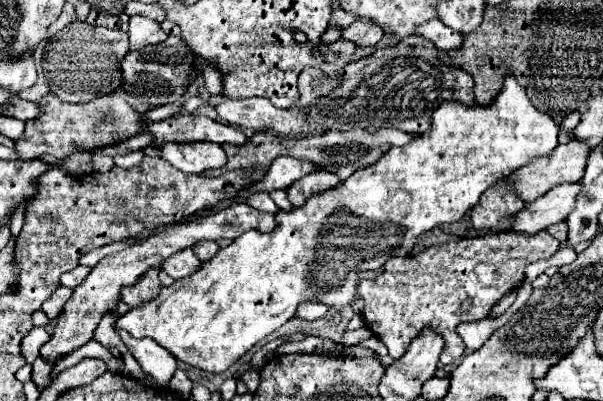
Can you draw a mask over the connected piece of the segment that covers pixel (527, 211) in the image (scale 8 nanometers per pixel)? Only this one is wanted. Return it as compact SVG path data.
M582 181L556 185L552 191L538 197L534 203L528 203L516 215L512 223L512 231L534 235L542 229L548 229L550 225L566 221L568 213L572 213L576 205L576 197L580 191L582 191Z

